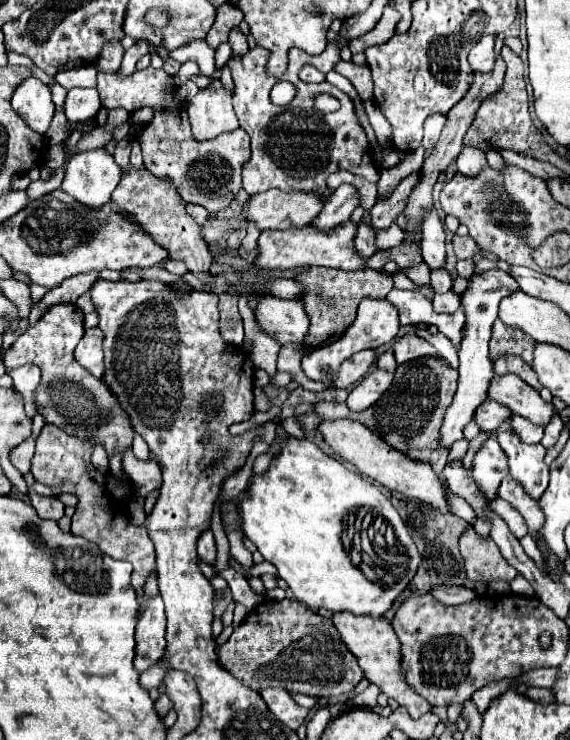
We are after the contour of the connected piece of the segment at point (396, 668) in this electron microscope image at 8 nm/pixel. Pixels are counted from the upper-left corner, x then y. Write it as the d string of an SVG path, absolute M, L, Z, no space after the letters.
M337 612L333 614L333 624L341 632L341 638L345 640L351 654L357 658L359 666L365 672L365 678L371 684L377 684L381 692L385 692L389 698L397 700L399 706L405 706L413 718L423 716L433 710L433 704L429 704L423 696L413 692L409 688L405 674L401 672L401 642L397 640L397 634L393 632L393 626L387 618L373 618L373 616L353 616L349 612Z

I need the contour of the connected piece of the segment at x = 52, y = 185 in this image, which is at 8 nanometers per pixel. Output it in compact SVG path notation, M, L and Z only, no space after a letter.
M63 168L61 170L55 170L55 176L51 176L49 180L37 180L37 182L31 182L27 192L31 194L29 200L37 200L49 192L53 192L55 188L61 186L61 180L63 180Z

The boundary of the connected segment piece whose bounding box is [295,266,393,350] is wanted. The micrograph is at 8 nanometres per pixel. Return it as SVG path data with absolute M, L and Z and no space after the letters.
M313 266L307 272L299 274L295 280L307 288L307 294L303 296L303 304L311 318L309 334L305 338L305 346L309 350L327 346L333 340L337 340L337 336L341 336L345 328L349 328L349 324L355 320L357 306L363 296L385 298L393 288L393 274L375 272L371 268L363 268L357 272L343 272L343 270Z

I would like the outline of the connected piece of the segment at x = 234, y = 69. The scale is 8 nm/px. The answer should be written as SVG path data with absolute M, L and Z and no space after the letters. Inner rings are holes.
M333 42L325 48L323 54L310 56L299 48L291 48L288 53L288 68L283 80L291 82L297 90L295 98L287 106L275 106L269 98L271 88L275 86L277 78L265 74L265 64L269 52L261 46L251 48L245 56L231 56L227 66L231 70L235 90L233 90L233 108L239 118L239 126L251 138L251 158L243 164L243 190L247 194L265 192L271 188L279 188L285 192L325 192L325 200L331 196L325 180L329 174L337 170L349 170L357 176L365 176L369 182L379 180L379 168L373 162L373 150L361 126L357 124L353 100L339 92L329 82L321 84L307 84L299 80L300 69L310 64L323 73L333 70L333 66L341 60L339 58L339 42ZM317 94L331 94L337 96L341 108L337 112L325 114L315 112L313 100Z

